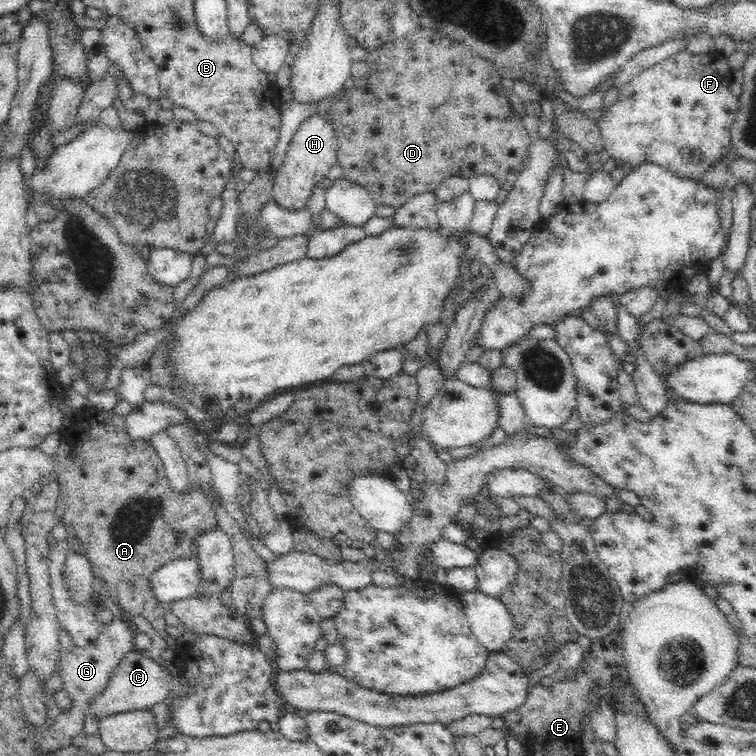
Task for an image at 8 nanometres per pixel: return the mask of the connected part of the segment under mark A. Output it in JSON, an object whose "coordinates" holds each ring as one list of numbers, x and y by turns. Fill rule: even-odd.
{"coordinates":[[92,406,76,413,72,424,65,424,60,431,61,441,54,460,55,479,59,484,56,516,66,526,73,552,83,552,92,563,96,598,111,600,126,612,143,616,167,640,167,644,174,647,174,638,164,631,168,626,164,620,167,606,155,597,149,588,149,580,164,564,194,553,196,537,218,526,214,517,217,504,194,487,188,494,173,492,163,463,151,443,129,438,126,430,123,416]]}

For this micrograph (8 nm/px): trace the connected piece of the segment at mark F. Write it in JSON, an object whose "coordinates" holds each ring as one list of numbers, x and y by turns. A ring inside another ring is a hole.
{"coordinates":[[683,50,643,70,629,84,620,87,616,102,604,109,597,122,605,146,604,158,632,167,656,163,674,175,700,182,704,174,731,150,730,129,739,98,730,91,733,70,726,59,717,50,703,55]]}

